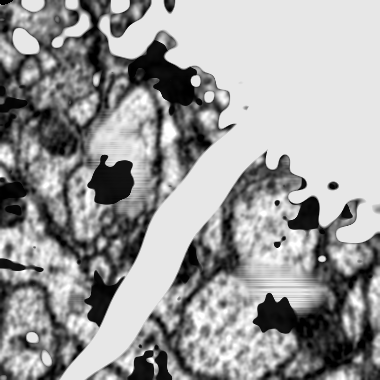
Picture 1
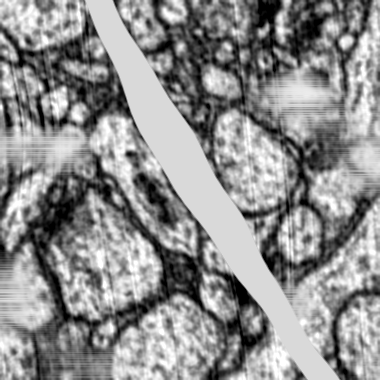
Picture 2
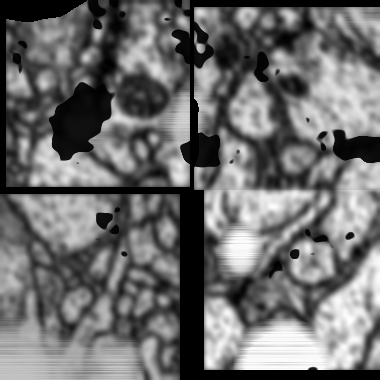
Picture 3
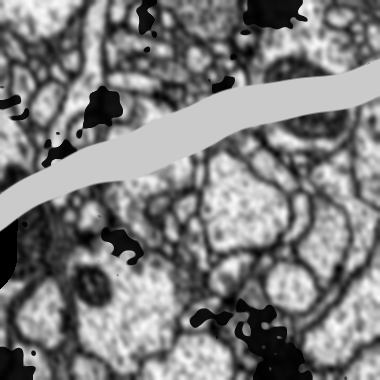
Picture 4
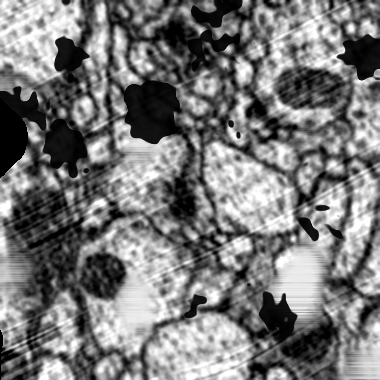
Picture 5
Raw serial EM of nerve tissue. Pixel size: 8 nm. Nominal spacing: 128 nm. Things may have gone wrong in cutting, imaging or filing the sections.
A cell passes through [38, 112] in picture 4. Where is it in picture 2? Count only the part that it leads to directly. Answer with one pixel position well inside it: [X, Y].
[55, 104]

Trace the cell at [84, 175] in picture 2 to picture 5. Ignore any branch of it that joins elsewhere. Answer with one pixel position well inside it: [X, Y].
[99, 151]

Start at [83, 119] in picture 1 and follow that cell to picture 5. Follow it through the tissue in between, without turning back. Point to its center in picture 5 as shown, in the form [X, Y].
[273, 152]

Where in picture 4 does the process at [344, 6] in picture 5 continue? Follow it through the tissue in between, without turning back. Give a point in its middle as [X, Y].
[339, 17]

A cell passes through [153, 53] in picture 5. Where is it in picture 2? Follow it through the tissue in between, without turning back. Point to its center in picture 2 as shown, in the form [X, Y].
[173, 11]

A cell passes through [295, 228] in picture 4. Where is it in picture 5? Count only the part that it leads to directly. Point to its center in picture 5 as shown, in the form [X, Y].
[308, 174]

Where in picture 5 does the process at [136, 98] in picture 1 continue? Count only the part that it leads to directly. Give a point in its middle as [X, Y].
[250, 198]

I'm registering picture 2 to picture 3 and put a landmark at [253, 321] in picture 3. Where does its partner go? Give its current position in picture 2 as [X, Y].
[224, 330]

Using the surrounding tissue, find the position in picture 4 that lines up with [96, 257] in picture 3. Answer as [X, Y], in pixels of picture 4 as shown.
[71, 36]

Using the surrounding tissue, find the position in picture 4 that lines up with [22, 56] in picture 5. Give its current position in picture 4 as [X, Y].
[17, 18]

